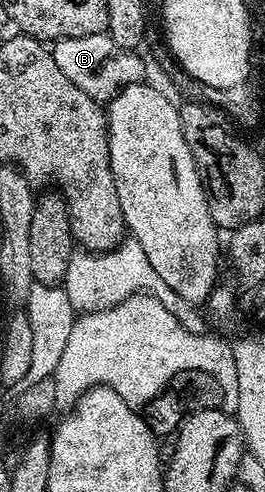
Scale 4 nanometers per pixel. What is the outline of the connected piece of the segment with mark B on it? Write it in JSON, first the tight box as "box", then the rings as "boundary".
{"box":[52,33,143,101],"boundary":[[[108,33],[57,40],[53,44],[52,52],[64,77],[68,77],[72,85],[84,89],[88,97],[99,101],[109,101],[123,87],[143,82],[141,58],[133,50],[116,45],[116,41],[112,41]]]}

